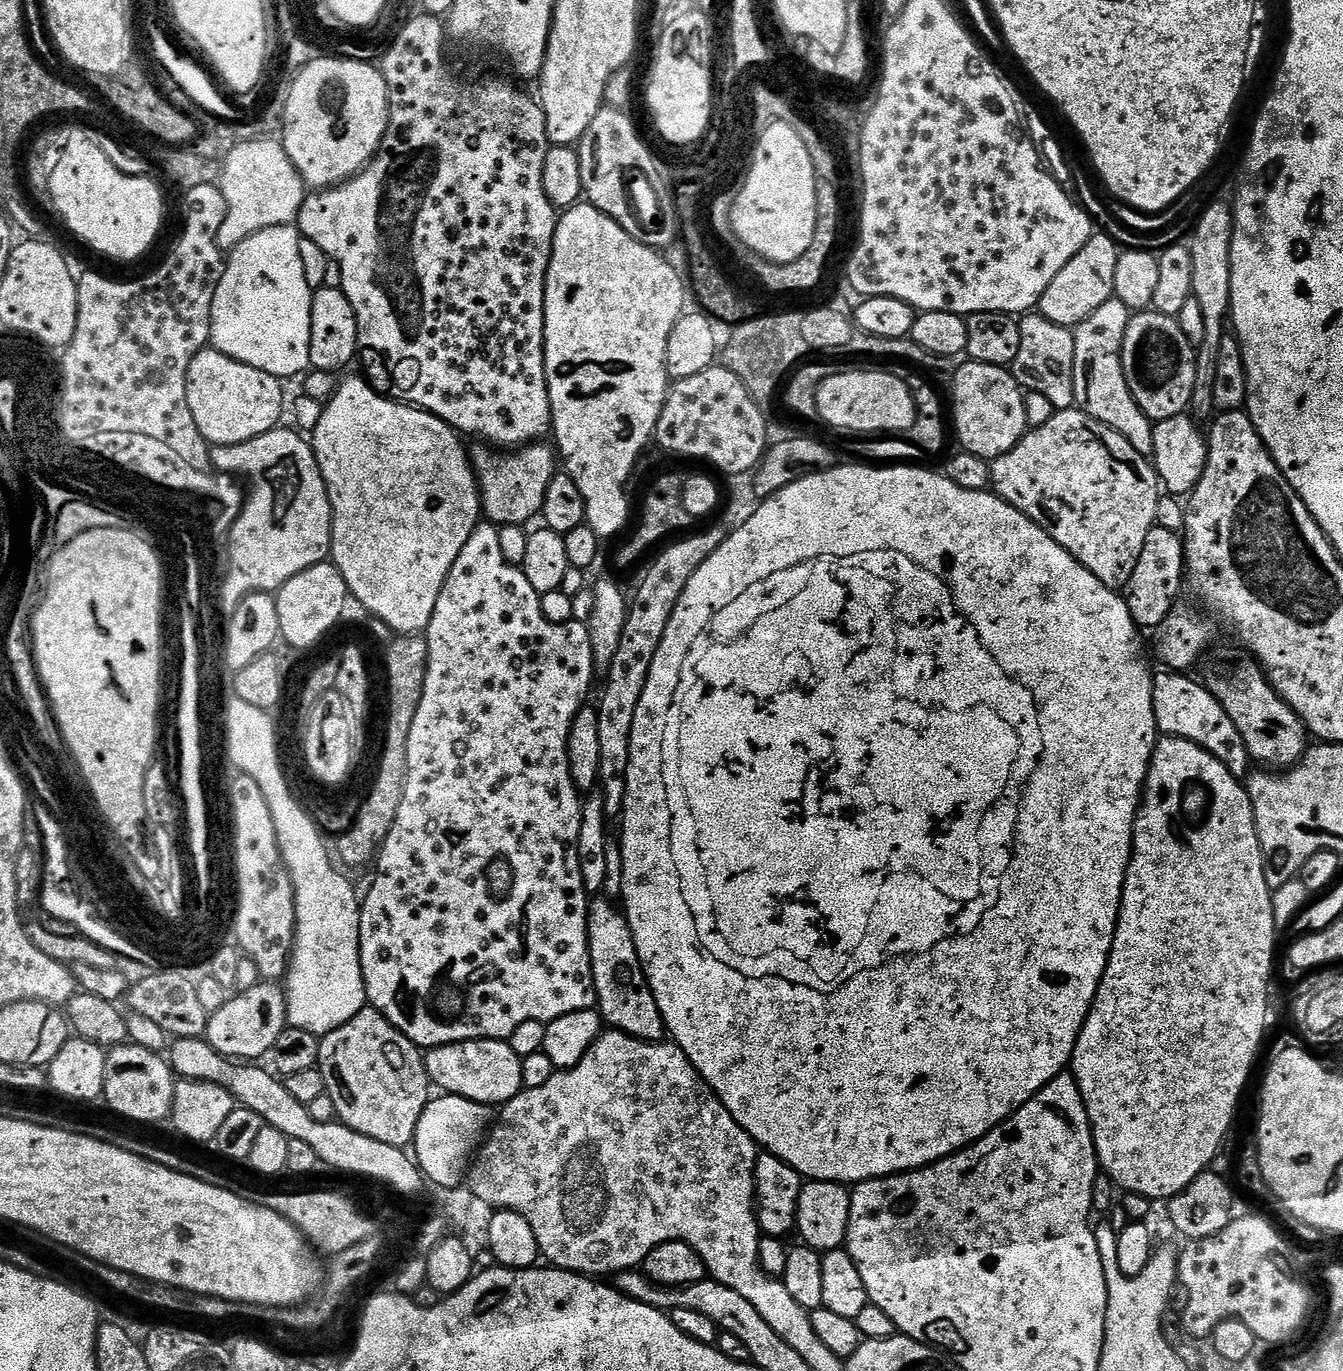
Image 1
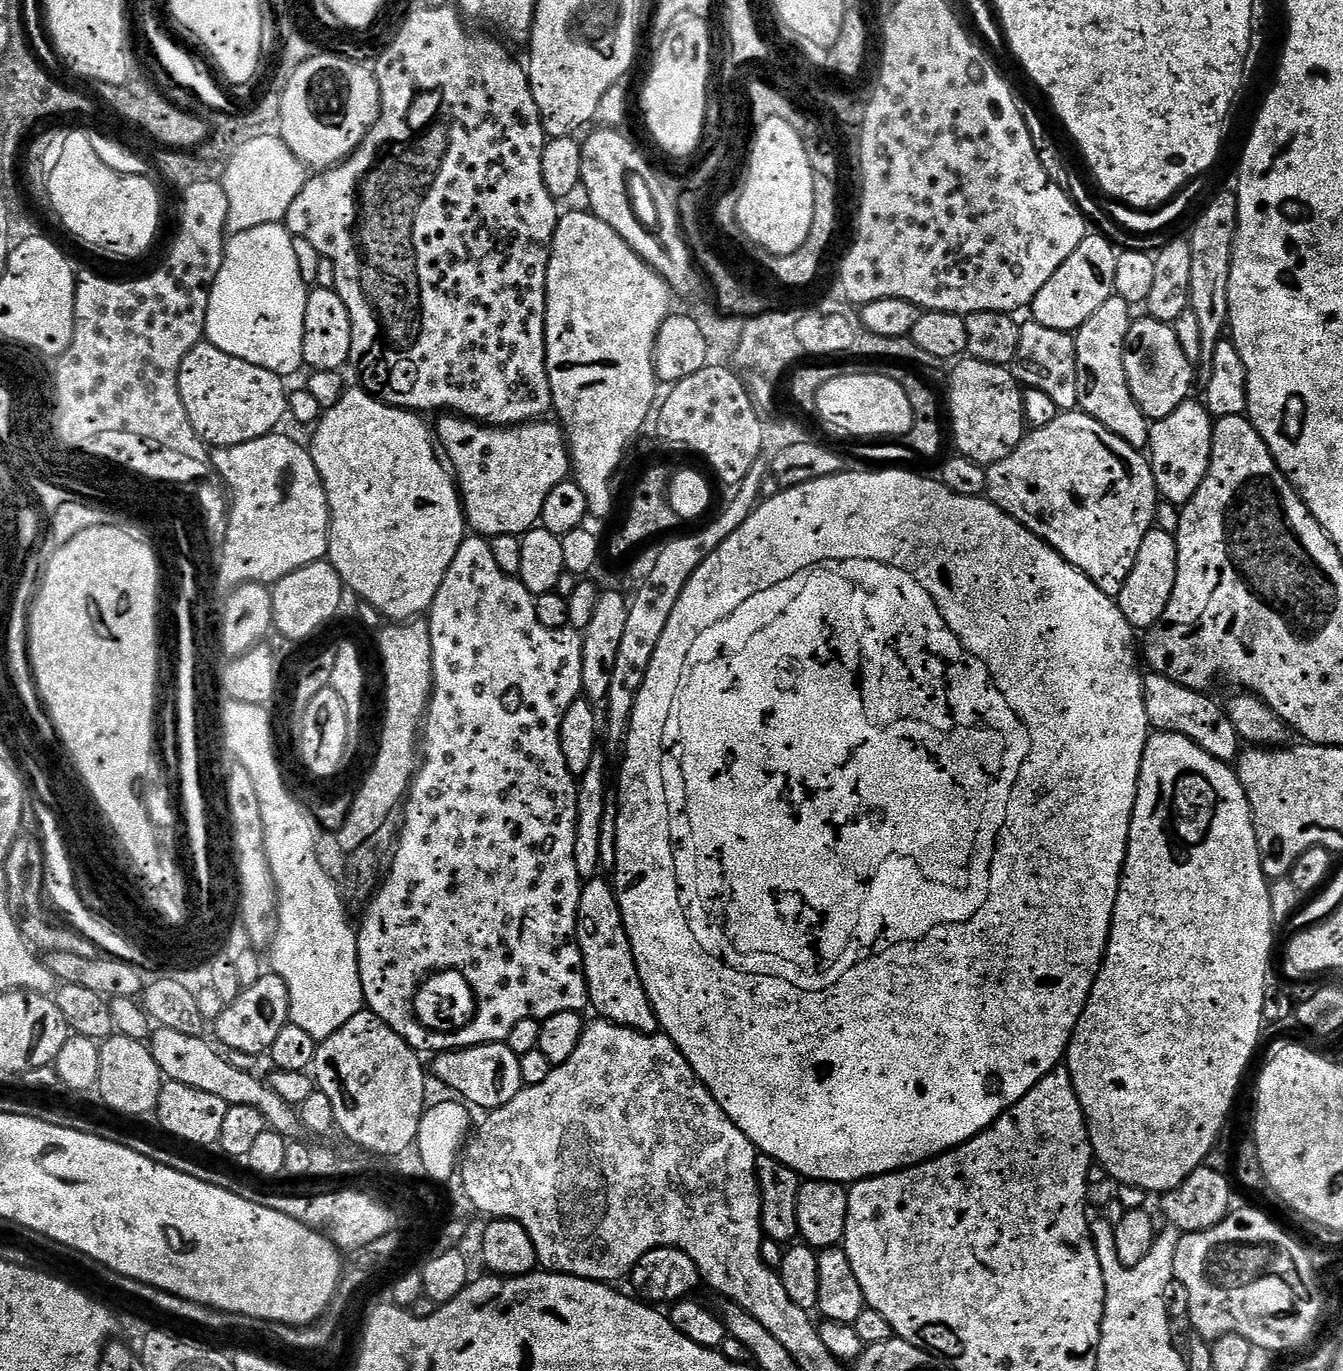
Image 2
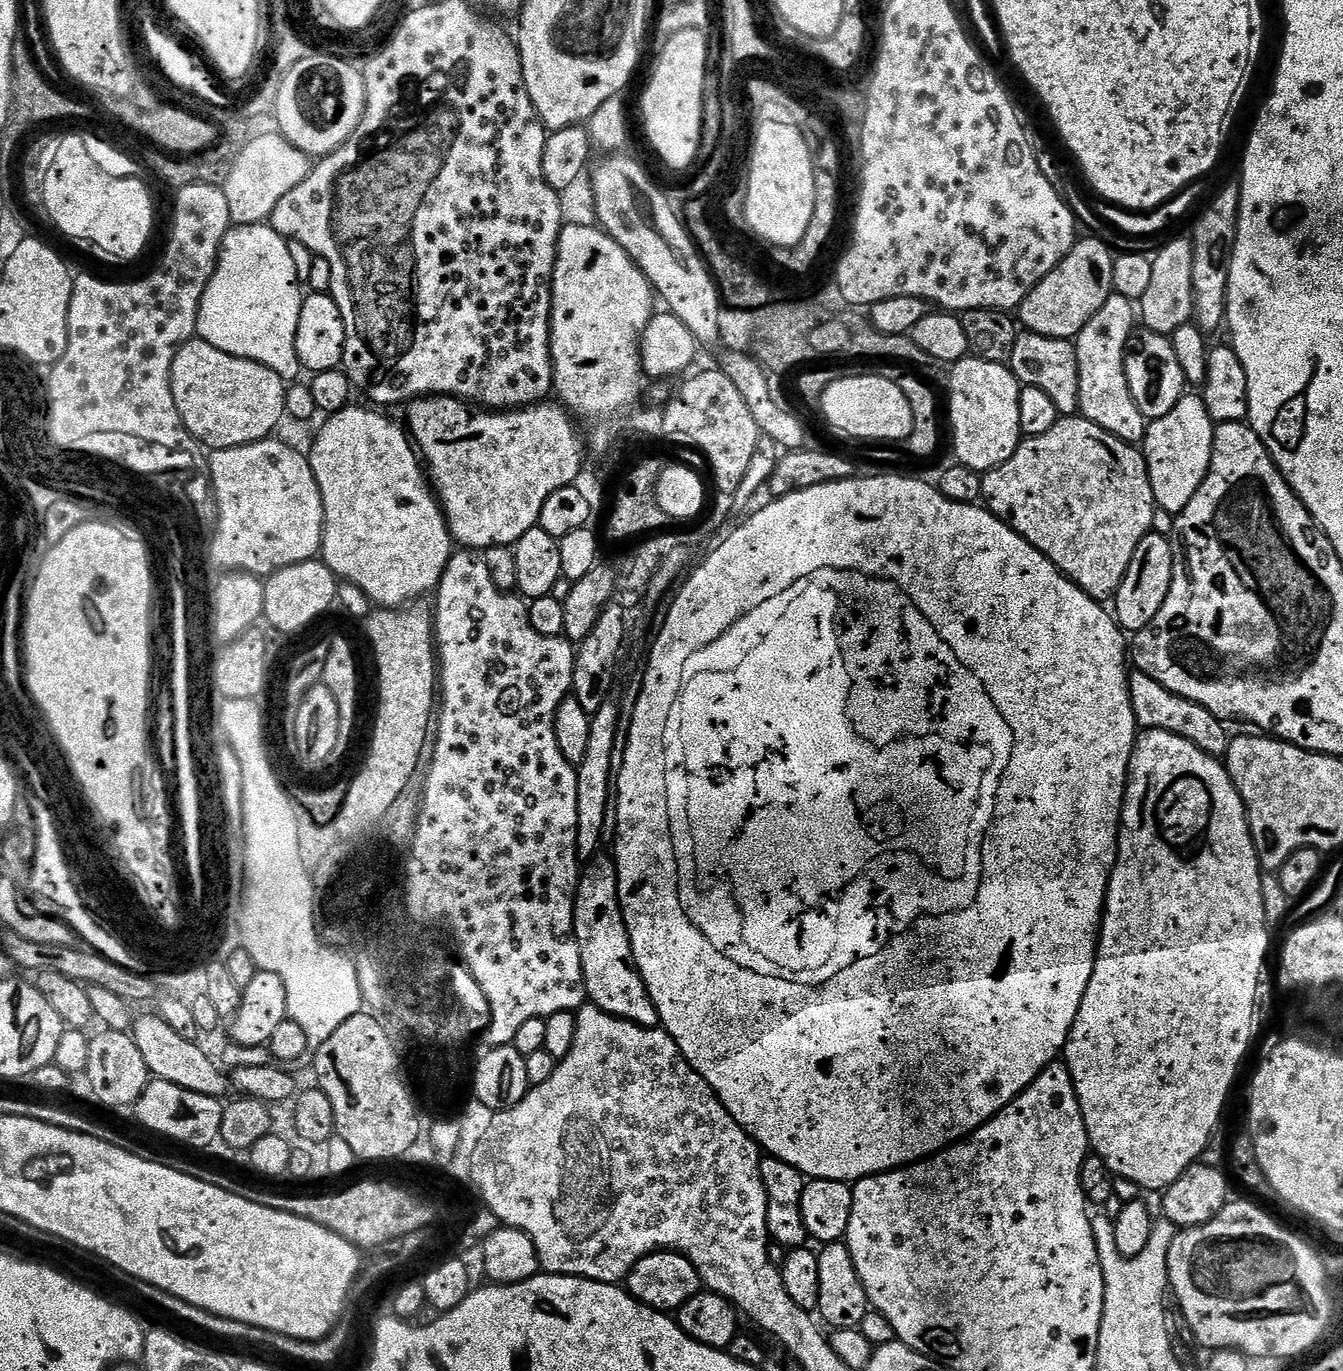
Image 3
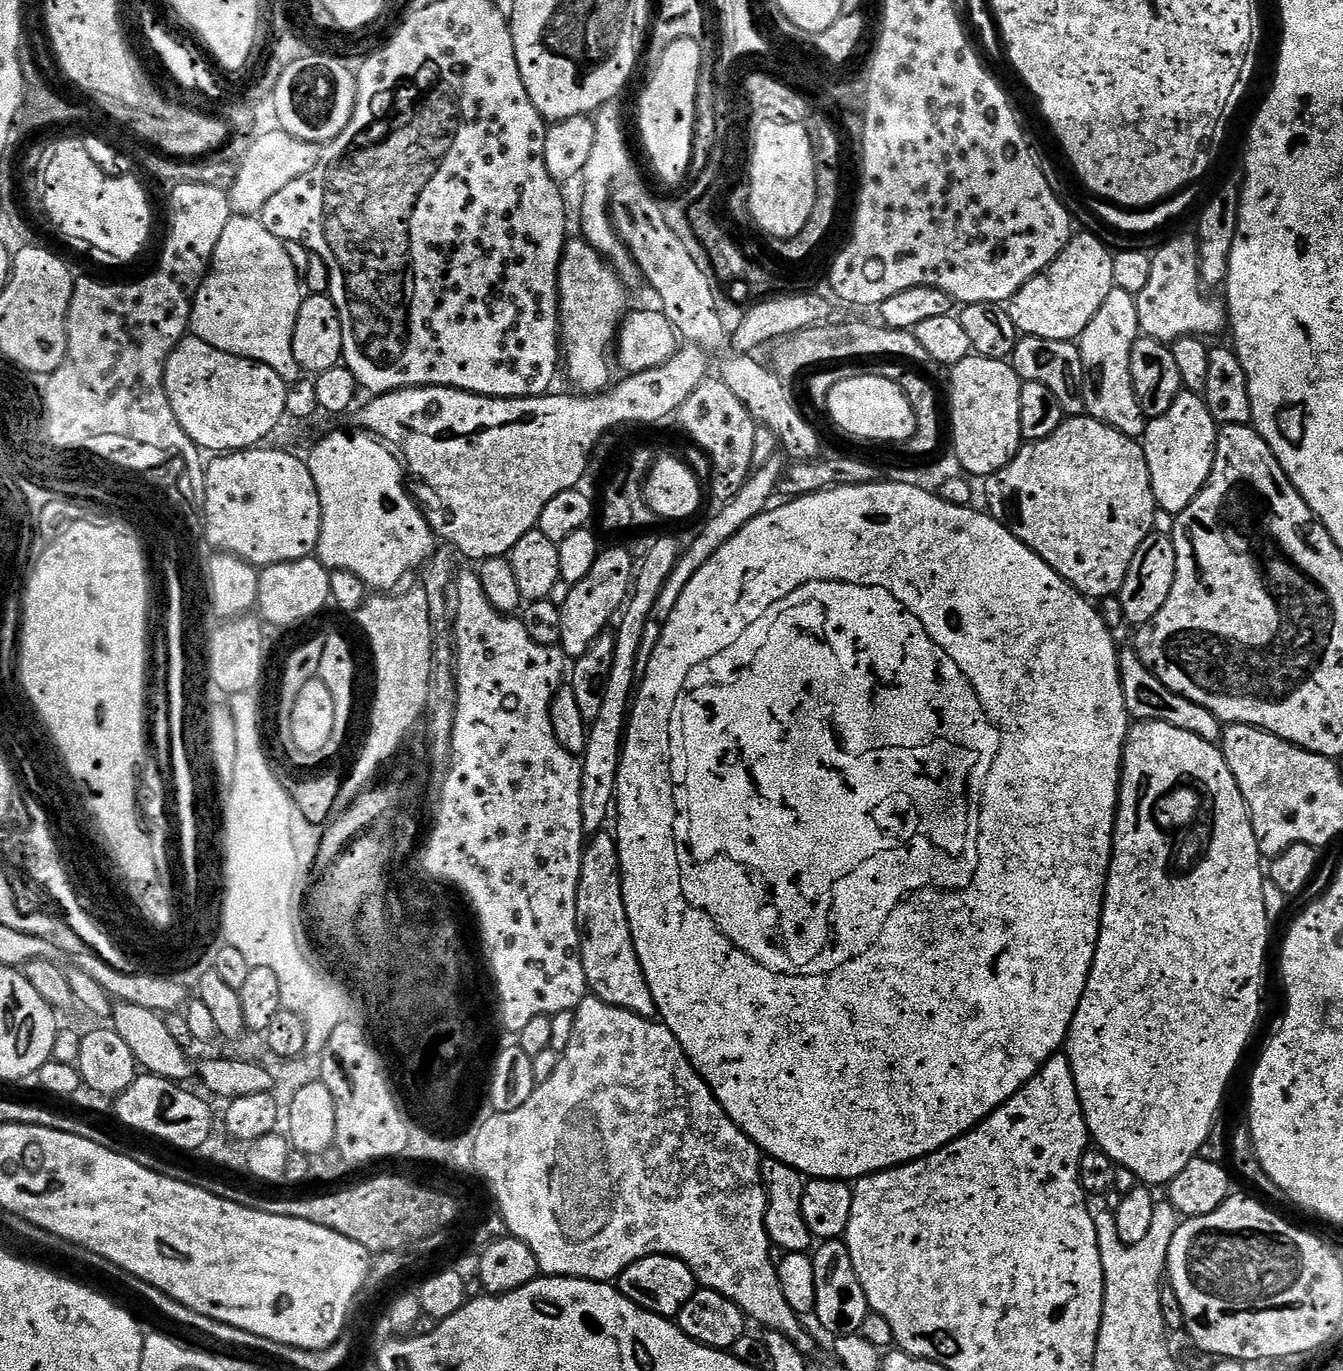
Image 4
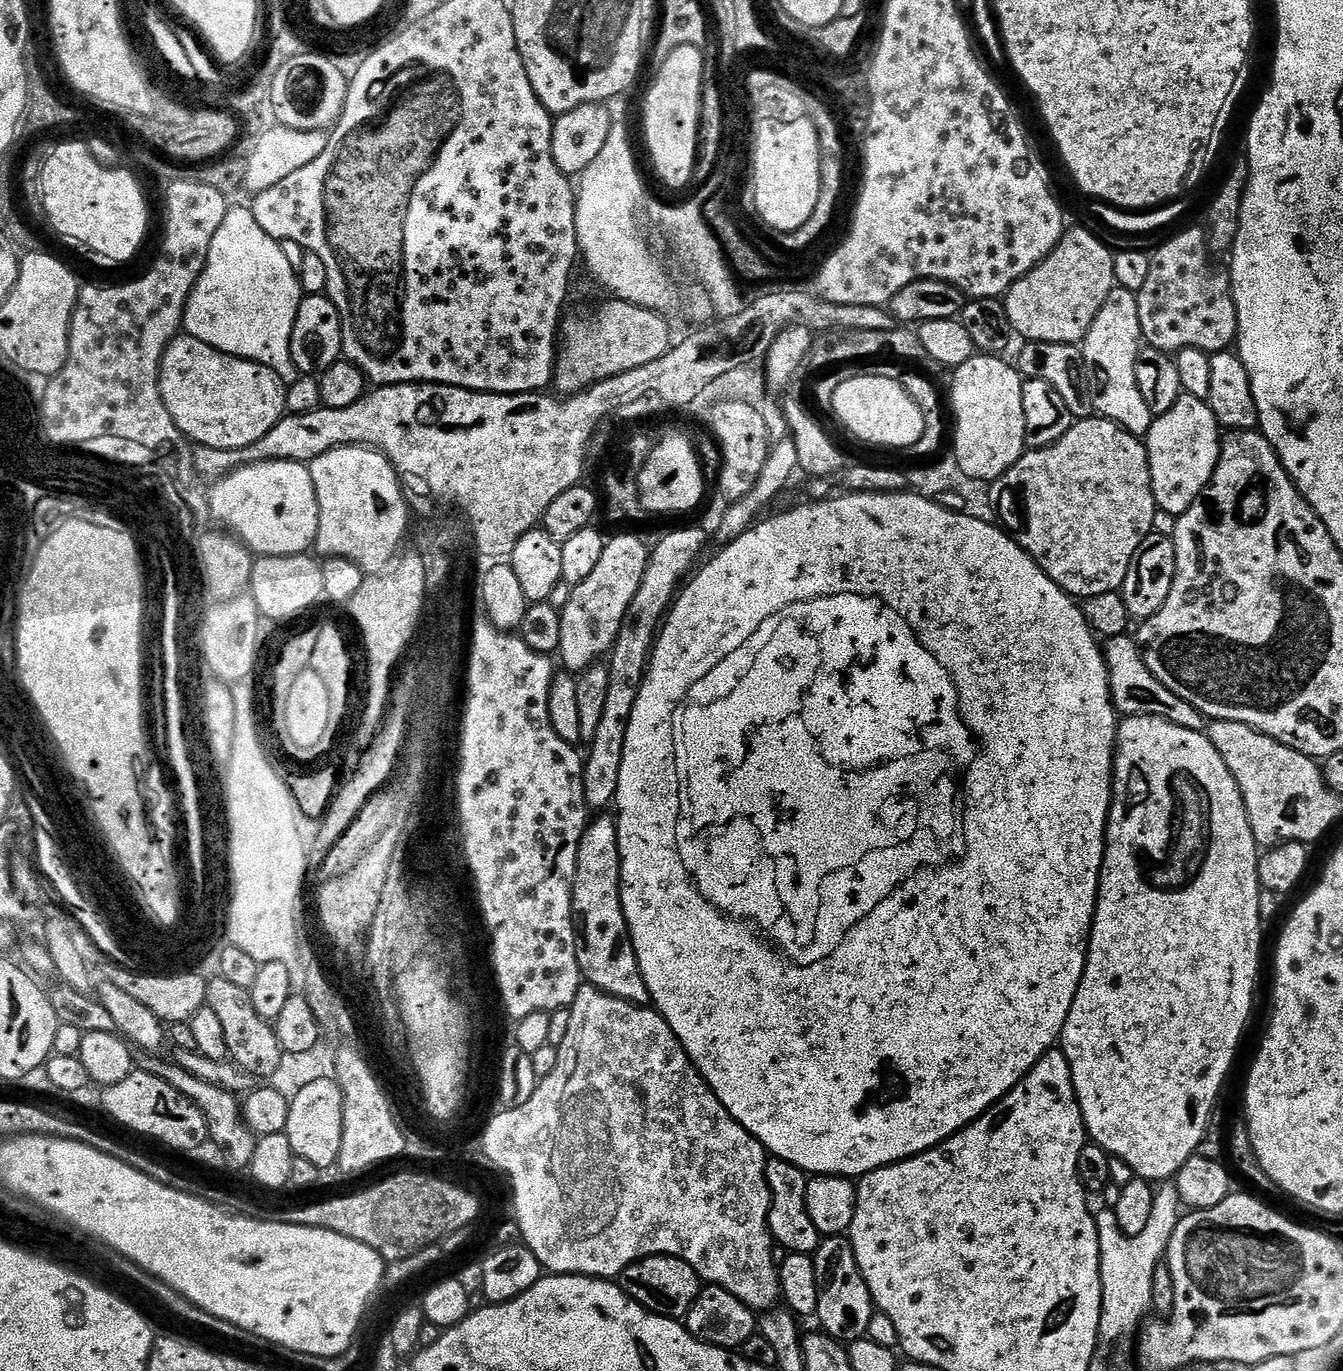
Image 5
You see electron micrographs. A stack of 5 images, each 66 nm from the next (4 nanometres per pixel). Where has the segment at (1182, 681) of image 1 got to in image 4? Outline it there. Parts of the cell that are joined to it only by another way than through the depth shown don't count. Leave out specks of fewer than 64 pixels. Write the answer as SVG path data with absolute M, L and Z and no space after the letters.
M1128 646L1128 649L1120 652L1120 681L1122 682L1122 694L1126 698L1126 710L1133 721L1166 722L1170 726L1178 726L1178 730L1190 730L1190 734L1198 734L1198 738L1211 744L1219 741L1222 735L1222 721L1214 714L1210 714L1210 710L1171 692L1142 663L1135 647Z

